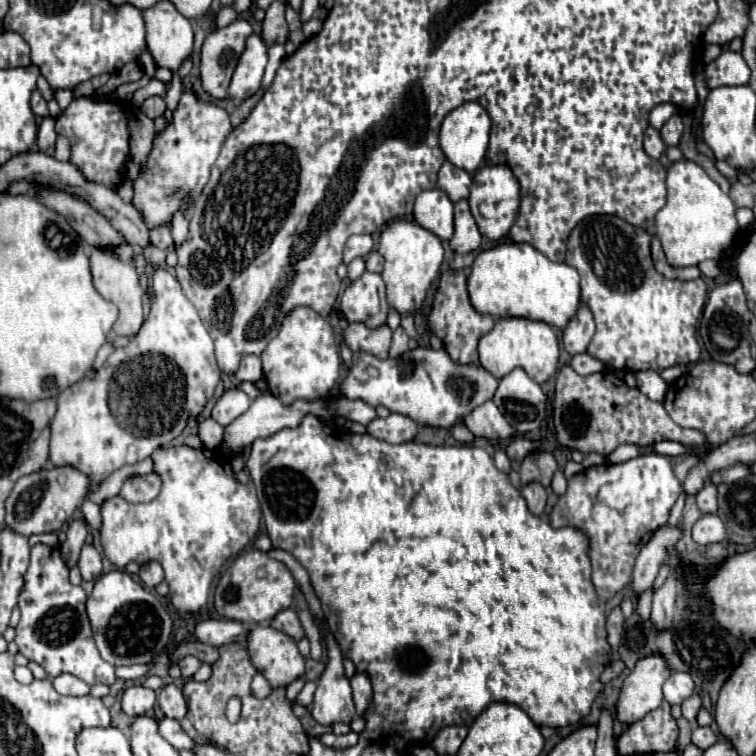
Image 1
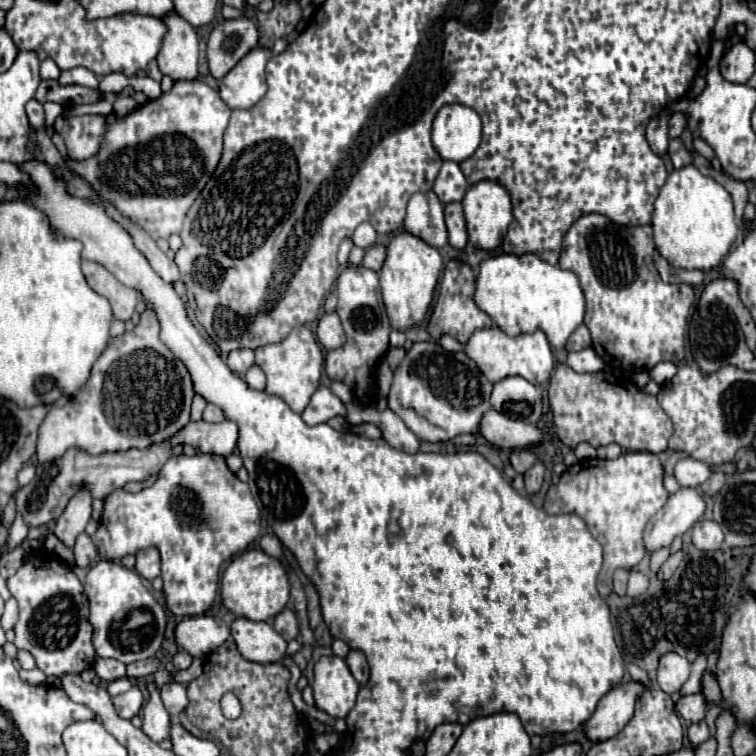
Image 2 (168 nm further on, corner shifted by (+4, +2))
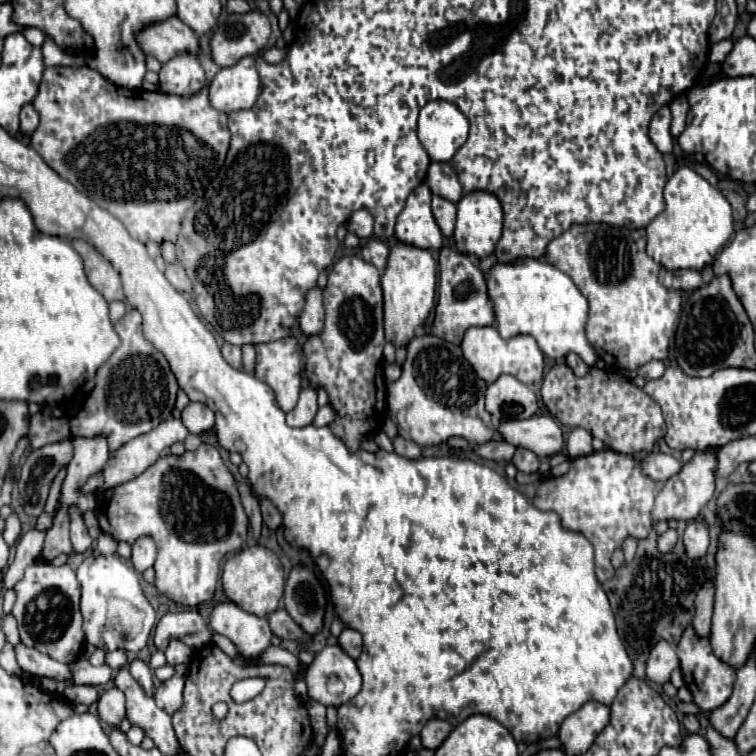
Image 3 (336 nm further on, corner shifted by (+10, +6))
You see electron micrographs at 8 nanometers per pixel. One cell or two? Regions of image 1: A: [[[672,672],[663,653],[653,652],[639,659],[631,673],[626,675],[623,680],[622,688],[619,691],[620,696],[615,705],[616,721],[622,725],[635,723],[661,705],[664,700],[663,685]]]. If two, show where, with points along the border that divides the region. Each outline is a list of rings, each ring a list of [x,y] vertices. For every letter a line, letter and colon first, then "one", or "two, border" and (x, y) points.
A: one

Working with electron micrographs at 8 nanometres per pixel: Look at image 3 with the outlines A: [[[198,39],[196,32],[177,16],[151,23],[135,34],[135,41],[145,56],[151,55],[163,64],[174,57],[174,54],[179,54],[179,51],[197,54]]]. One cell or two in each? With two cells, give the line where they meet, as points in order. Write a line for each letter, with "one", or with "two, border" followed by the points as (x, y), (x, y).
A: one

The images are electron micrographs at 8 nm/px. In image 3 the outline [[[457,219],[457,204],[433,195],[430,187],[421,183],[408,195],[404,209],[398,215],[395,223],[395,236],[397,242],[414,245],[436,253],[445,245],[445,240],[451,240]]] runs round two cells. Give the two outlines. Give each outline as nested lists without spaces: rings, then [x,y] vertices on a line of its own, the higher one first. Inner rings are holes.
[[[426,182],[411,191],[396,219],[395,241],[421,247],[431,253],[443,248],[445,240],[432,214],[432,197],[433,193]]]
[[[433,195],[431,207],[432,214],[442,231],[444,240],[451,240],[457,219],[457,204],[443,197],[438,197],[438,195]]]

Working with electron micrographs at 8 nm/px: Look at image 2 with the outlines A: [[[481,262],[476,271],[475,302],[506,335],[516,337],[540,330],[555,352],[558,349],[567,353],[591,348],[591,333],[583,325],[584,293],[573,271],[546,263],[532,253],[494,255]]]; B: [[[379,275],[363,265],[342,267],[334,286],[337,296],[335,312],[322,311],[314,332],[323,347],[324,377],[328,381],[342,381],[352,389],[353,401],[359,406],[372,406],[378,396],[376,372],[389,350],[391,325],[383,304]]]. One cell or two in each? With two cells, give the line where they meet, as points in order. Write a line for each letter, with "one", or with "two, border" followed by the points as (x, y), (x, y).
A: two, border (582, 323), (567, 338), (564, 351)
B: two, border (335, 312), (341, 323), (345, 340), (337, 348), (324, 351)

